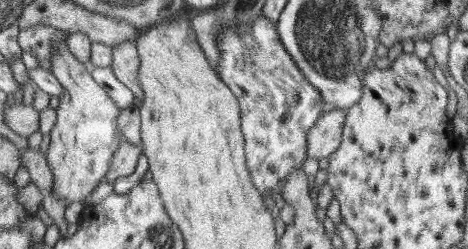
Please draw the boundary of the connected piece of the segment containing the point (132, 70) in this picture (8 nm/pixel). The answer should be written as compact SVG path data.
M123 41L119 45L111 46L111 54L113 74L135 94L135 101L140 106L145 99L145 90L138 78L141 55L138 53L137 45L134 42Z

